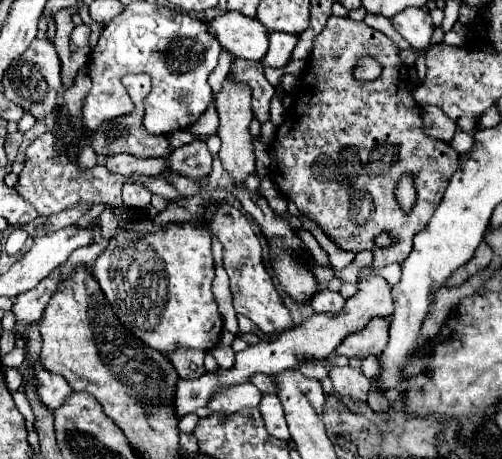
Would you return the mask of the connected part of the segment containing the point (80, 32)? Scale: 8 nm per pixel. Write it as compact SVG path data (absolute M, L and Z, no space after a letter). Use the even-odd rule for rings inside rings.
M81 24L71 32L71 44L75 48L87 48L89 46L89 26Z

